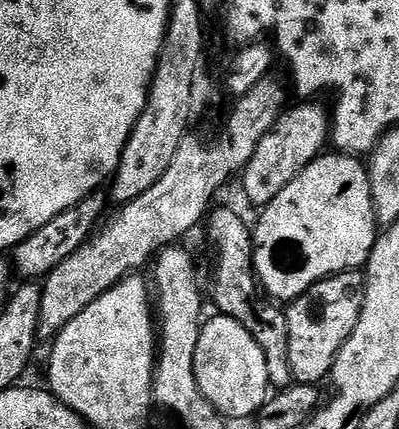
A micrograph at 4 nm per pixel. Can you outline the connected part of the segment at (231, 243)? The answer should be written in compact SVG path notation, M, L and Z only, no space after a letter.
M217 206L205 218L207 234L211 237L212 244L219 246L219 251L215 254L215 283L211 286L215 306L219 309L216 311L228 318L236 318L249 332L249 336L253 336L253 340L261 344L272 387L292 385L287 311L274 298L264 293L255 277L255 239L252 227L249 222L247 226L246 220L237 211L230 210L227 206Z

